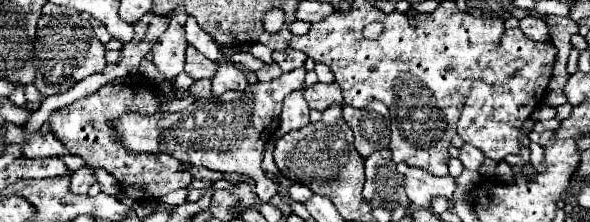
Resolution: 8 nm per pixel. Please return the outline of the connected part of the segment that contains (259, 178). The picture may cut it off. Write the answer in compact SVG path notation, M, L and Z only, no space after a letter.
M298 67L280 77L248 85L242 93L224 93L218 99L198 99L190 107L178 113L156 113L152 117L126 113L114 121L114 135L122 139L124 147L140 153L168 153L178 161L192 163L196 167L208 167L214 171L236 171L254 181L254 191L260 203L268 203L270 197L280 193L280 187L260 167L264 145L278 129L282 101L292 91L304 87L306 69Z

